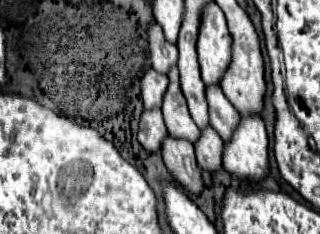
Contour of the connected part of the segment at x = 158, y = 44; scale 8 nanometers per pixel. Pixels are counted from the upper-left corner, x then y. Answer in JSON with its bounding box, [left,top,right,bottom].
[147,21,177,73]

